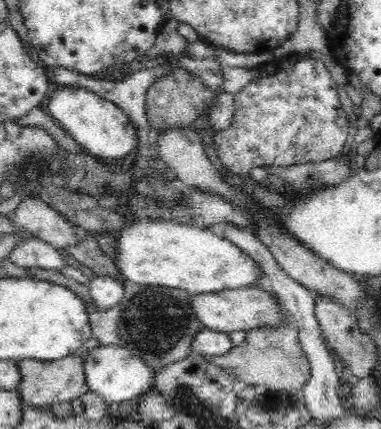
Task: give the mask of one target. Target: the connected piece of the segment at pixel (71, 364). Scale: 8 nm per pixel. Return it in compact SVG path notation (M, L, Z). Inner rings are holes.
M76 353L57 361L18 360L21 384L17 392L22 402L33 407L47 407L59 402L71 402L89 391L84 375L84 354Z

